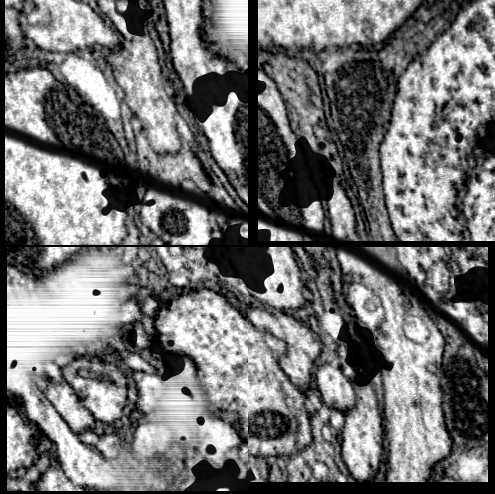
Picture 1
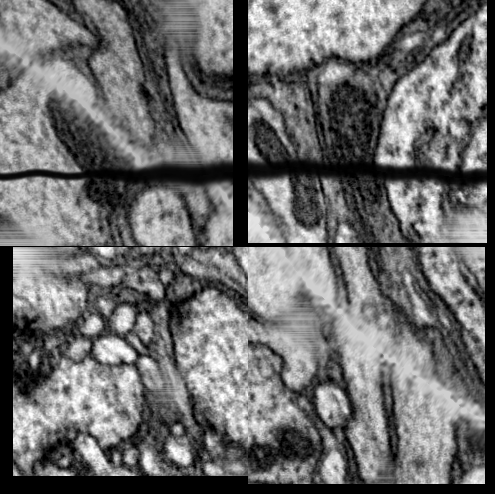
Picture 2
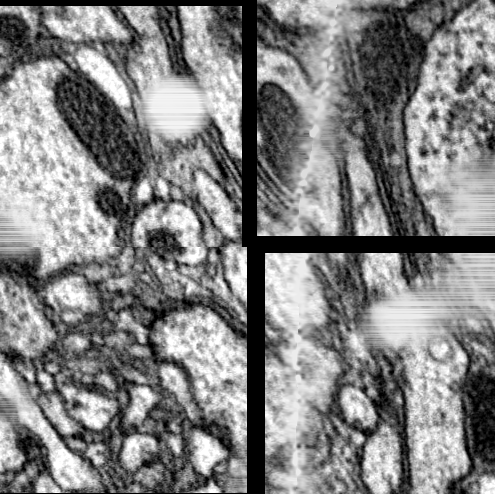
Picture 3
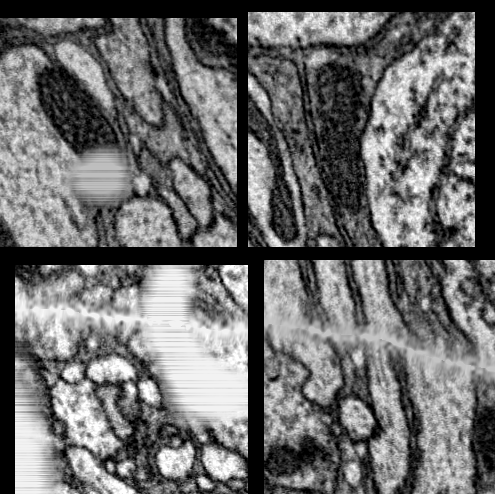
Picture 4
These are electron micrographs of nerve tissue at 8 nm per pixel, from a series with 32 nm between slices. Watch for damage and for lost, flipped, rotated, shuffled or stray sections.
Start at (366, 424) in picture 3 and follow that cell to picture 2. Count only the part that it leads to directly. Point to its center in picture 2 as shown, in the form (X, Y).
(332, 404)

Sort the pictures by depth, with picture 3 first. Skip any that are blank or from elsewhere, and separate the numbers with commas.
3, 1, 4, 2

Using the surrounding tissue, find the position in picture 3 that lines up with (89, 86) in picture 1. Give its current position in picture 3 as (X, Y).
(101, 75)

